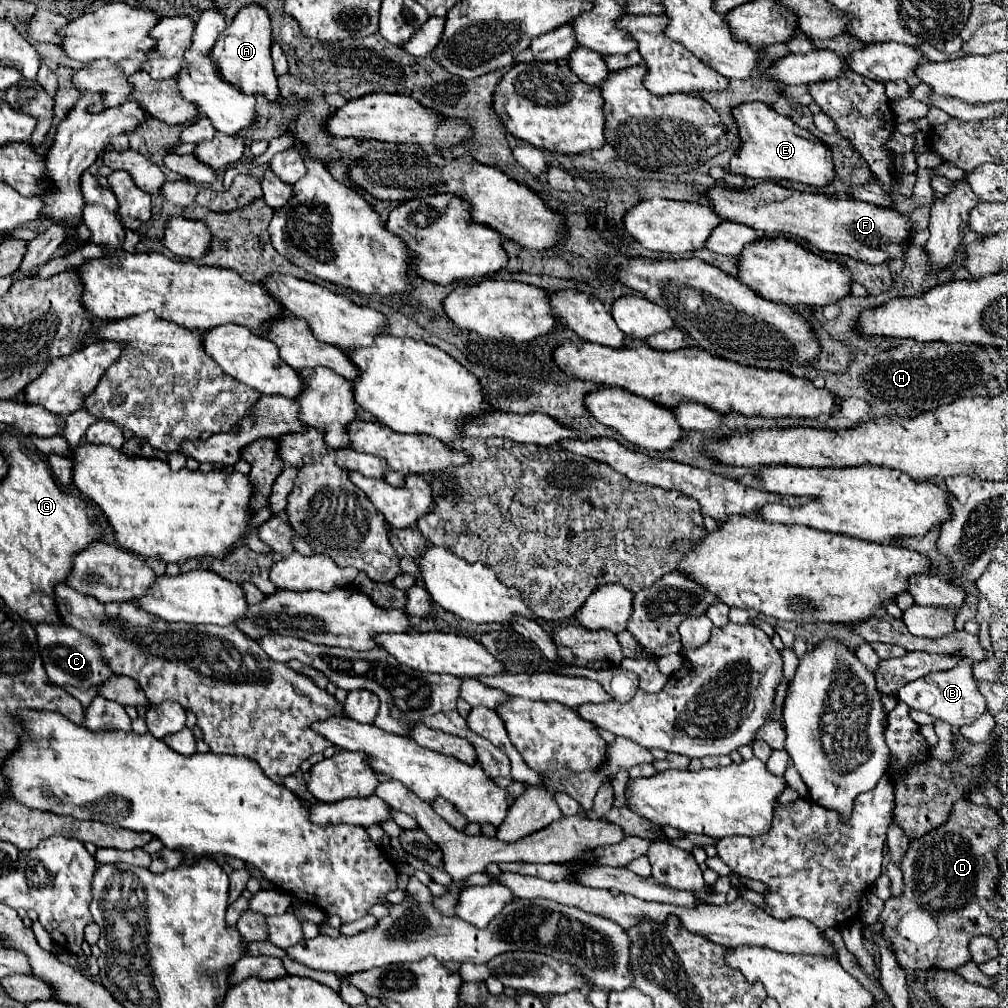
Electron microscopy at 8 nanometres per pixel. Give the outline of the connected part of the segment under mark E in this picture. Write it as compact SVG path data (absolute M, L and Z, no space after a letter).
M741 103L733 111L733 119L739 127L741 145L729 161L729 171L753 179L787 179L807 185L827 185L835 173L831 163L831 151L813 133L797 127L789 117L779 115L765 103Z

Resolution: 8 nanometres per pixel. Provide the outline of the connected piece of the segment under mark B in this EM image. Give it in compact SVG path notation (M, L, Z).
M971 665L953 667L953 669L947 669L947 671L925 675L921 681L911 681L905 687L899 689L897 697L903 703L907 703L911 709L925 711L933 717L939 717L939 719L947 721L951 727L969 725L987 709L987 701L979 691L979 685L973 677L973 667Z

